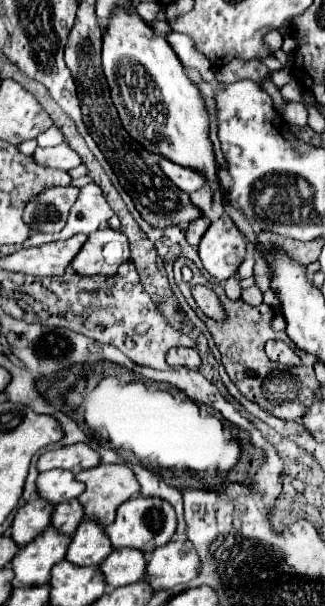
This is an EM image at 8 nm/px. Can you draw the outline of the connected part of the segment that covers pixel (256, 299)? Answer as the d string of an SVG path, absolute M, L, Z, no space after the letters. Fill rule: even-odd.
M248 287L242 291L242 299L250 305L260 305L262 303L262 291L258 287Z

